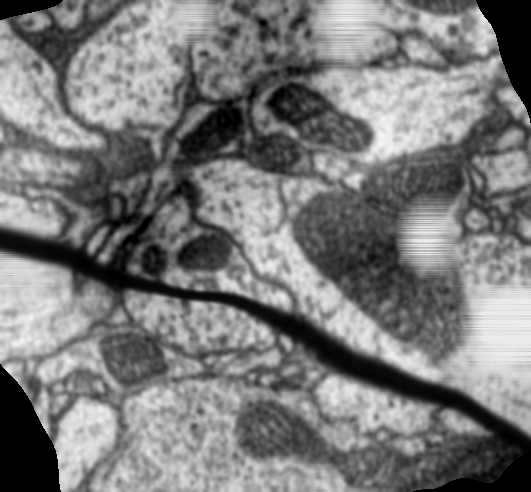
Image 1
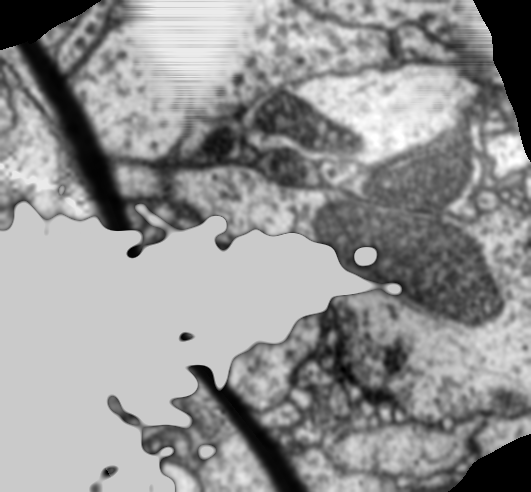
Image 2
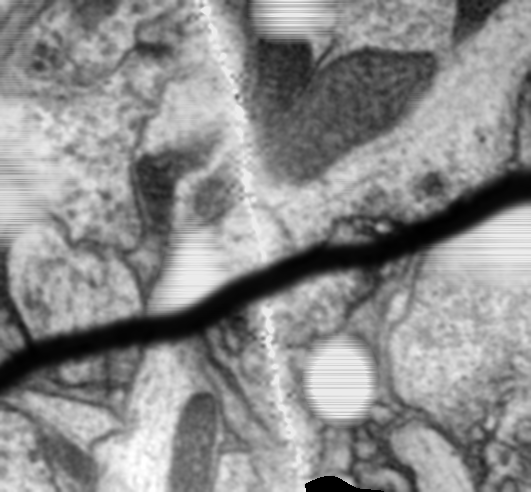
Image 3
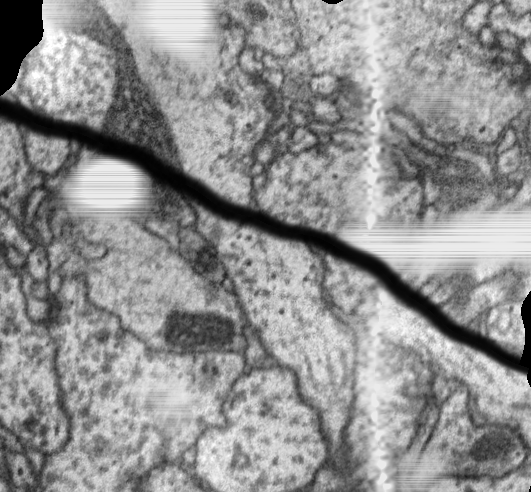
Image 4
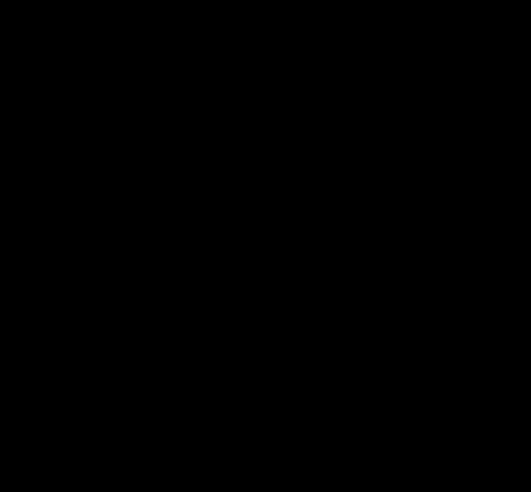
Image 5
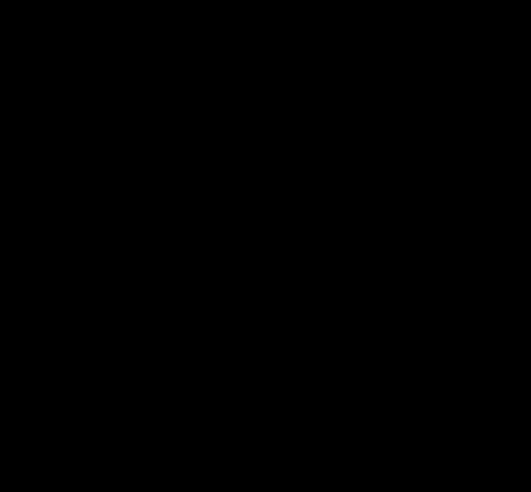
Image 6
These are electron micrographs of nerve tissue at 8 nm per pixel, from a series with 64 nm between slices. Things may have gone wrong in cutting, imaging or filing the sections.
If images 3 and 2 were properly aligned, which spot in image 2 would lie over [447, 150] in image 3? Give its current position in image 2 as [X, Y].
[431, 359]

